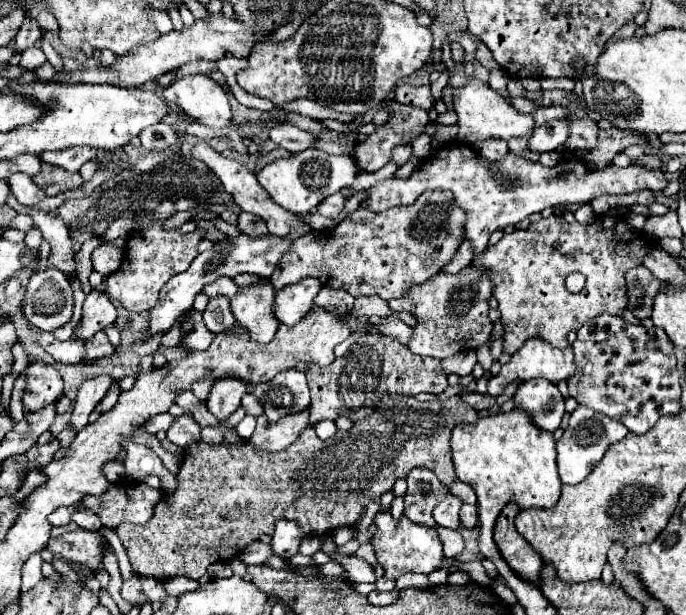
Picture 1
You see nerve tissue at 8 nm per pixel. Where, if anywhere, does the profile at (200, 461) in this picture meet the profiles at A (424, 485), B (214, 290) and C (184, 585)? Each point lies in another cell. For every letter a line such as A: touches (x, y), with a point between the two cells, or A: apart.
A: touches (432, 471)
B: apart
C: touches (181, 576)

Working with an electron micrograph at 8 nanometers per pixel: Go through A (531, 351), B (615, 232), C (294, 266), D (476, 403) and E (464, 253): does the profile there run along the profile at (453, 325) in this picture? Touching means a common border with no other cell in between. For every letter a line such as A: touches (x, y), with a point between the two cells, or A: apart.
A: apart
B: touches (485, 274)
C: touches (414, 285)
D: apart
E: touches (454, 273)

